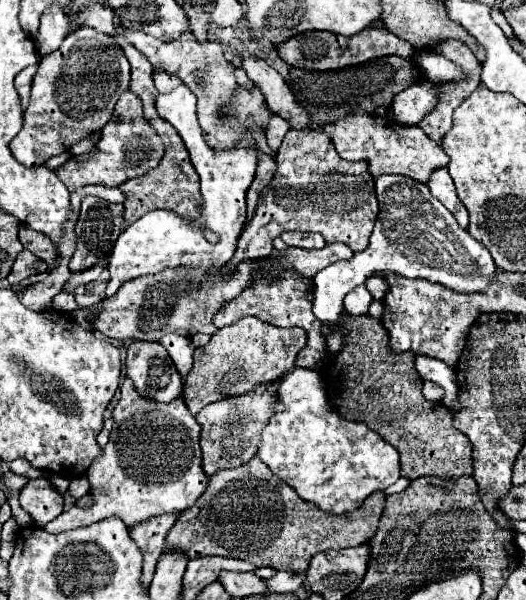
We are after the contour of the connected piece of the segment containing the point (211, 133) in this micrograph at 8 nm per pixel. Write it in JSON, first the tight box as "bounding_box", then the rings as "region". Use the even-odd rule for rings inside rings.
{"bounding_box":[125,32,245,150],"region":[[[127,32],[125,38],[141,50],[153,66],[163,66],[167,72],[177,74],[183,84],[197,96],[197,114],[199,114],[199,126],[203,128],[205,140],[215,150],[233,150],[237,140],[241,140],[245,126],[241,120],[223,114],[223,110],[231,104],[237,92],[237,78],[235,78],[235,64],[227,62],[223,56],[223,48],[217,42],[205,42],[199,44],[195,36],[189,32],[189,36],[181,36],[173,42],[157,40],[145,32]]]}

